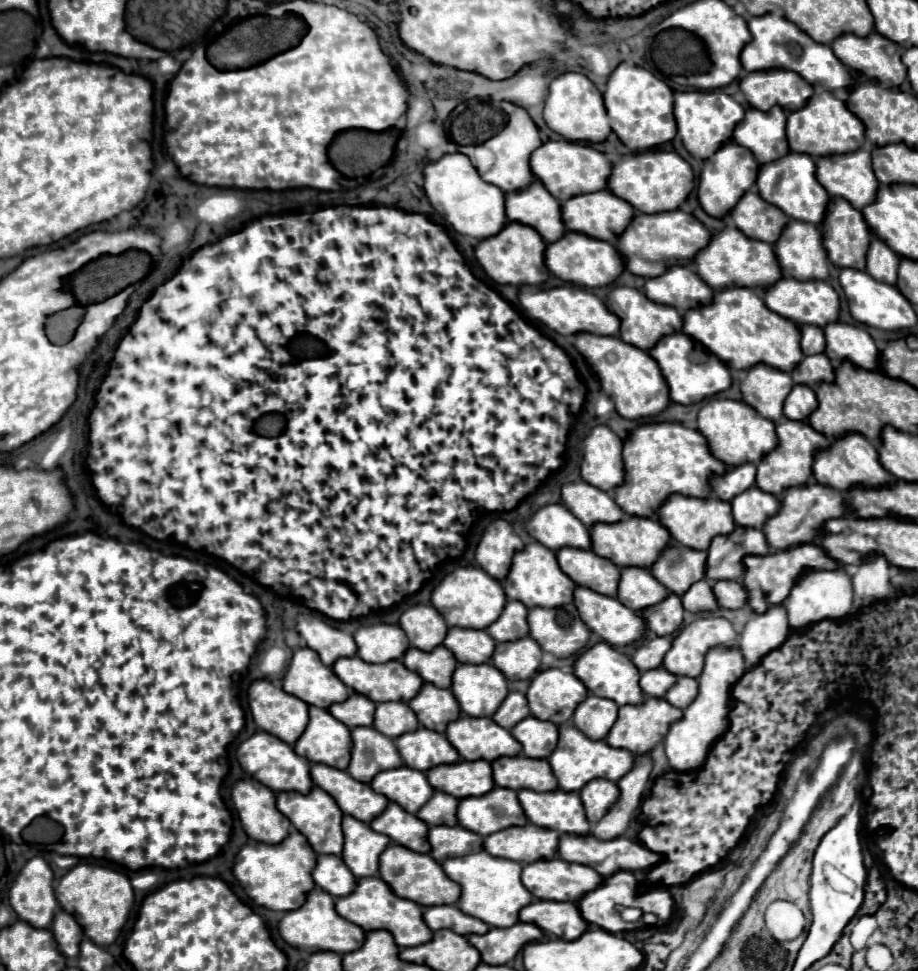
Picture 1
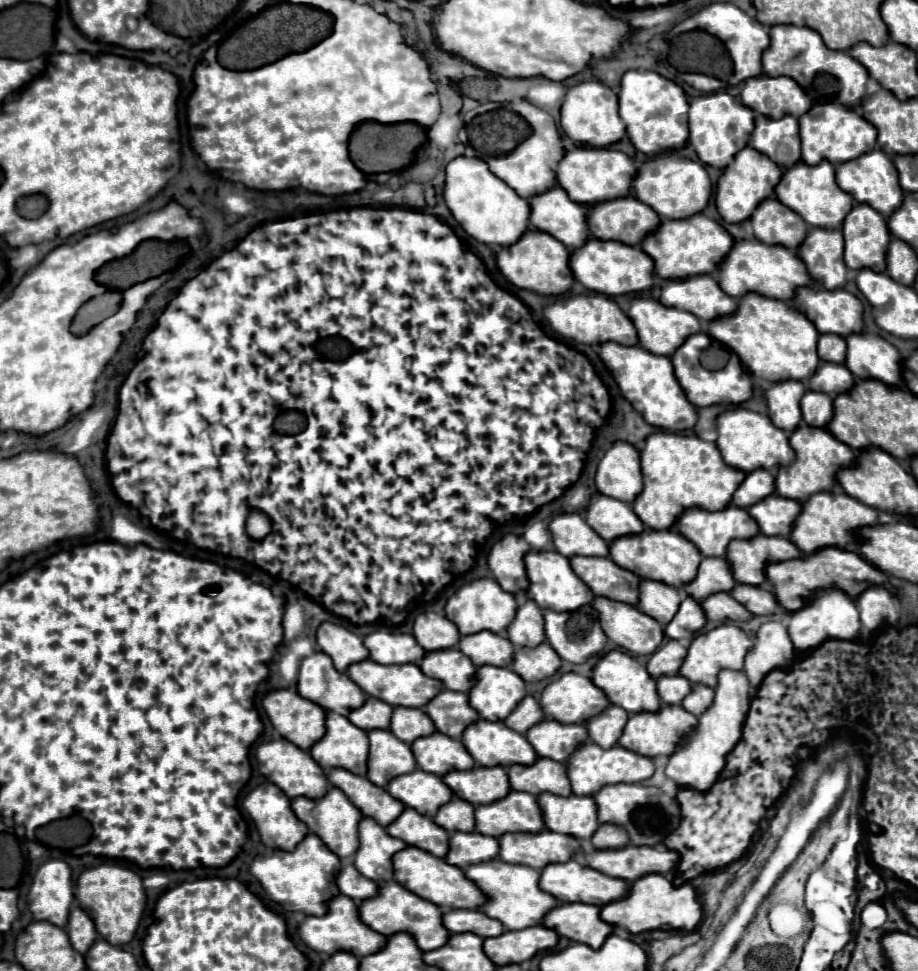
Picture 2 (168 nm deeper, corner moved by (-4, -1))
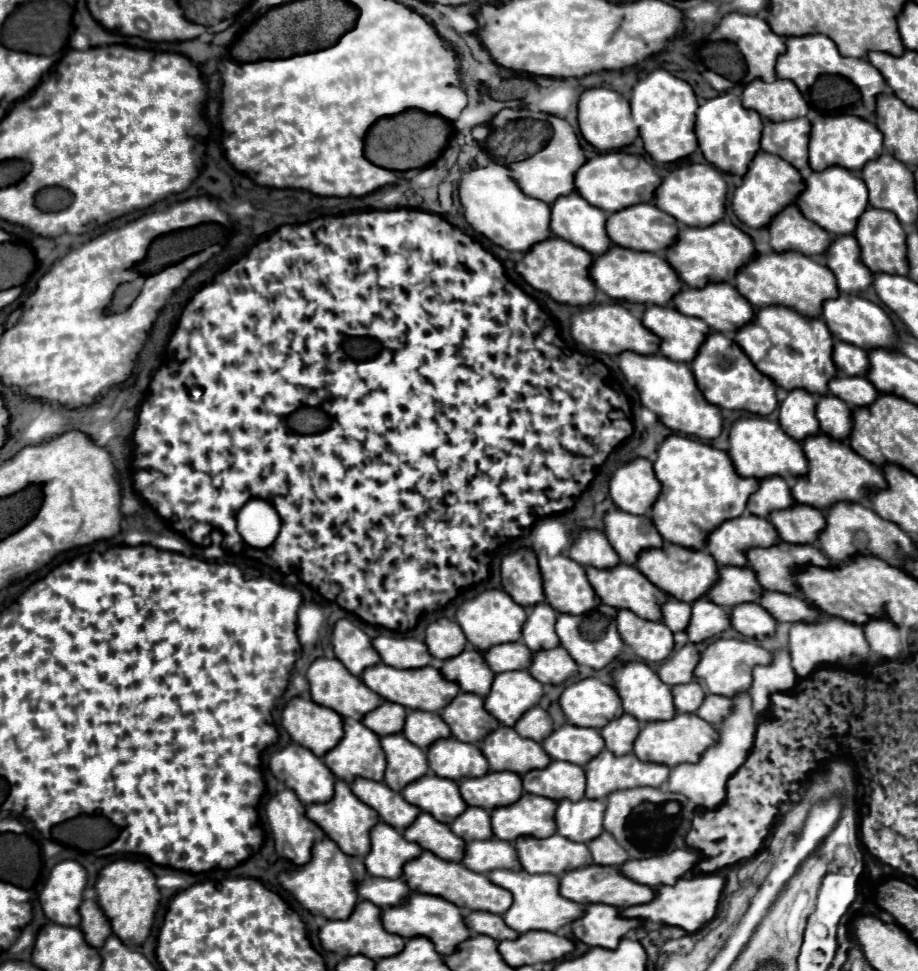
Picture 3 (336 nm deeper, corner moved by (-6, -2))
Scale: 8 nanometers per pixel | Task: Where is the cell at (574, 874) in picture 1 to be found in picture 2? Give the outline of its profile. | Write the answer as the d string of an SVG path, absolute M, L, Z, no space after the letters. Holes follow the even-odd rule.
M570 859L566 863L550 863L548 867L544 867L540 877L540 889L554 895L560 903L578 901L578 903L590 903L602 907L602 903L610 903L610 899L622 899L622 895L630 891L630 883L626 883L624 879L608 877L600 871L594 871L592 867L584 867L578 861Z

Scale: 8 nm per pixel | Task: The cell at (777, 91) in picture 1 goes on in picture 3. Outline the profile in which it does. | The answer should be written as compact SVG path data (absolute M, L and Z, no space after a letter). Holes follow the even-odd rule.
M752 80L744 88L742 104L744 108L752 108L772 122L802 118L810 110L796 84L790 80L776 80L772 84Z

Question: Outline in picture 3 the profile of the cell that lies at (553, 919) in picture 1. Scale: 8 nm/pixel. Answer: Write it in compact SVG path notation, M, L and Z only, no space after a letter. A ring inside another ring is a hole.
M590 904L584 908L584 916L572 922L572 934L588 946L614 950L620 938L638 924L640 920L622 918L614 906Z

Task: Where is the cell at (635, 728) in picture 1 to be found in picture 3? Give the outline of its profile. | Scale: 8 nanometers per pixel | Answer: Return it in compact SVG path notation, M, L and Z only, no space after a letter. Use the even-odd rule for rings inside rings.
M676 714L670 720L646 722L634 740L634 754L646 762L658 762L666 766L676 766L682 762L696 762L708 744L716 742L716 730L712 724L696 714Z

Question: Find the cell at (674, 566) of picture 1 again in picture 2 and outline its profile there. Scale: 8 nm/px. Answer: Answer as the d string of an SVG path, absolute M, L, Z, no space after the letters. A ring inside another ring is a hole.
M704 557L698 569L698 577L684 585L684 591L698 599L706 599L710 591L732 591L734 589L734 575L730 575L730 563L722 557Z

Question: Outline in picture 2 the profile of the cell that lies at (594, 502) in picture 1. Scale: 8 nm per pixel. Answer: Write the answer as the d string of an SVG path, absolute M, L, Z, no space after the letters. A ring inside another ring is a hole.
M596 495L586 507L586 523L606 541L612 543L618 535L634 535L634 531L644 531L646 525L634 515L630 503Z

